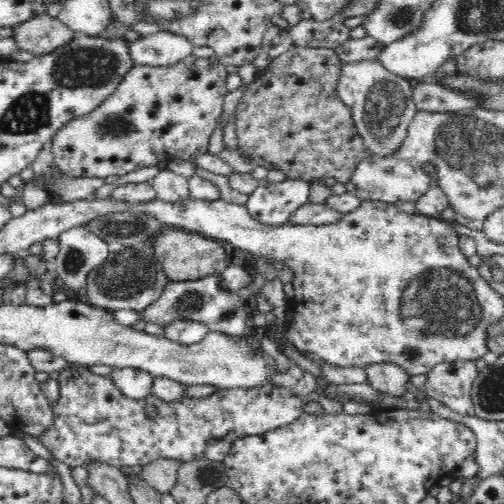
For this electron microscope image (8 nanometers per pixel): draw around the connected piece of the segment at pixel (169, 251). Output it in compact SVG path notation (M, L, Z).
M168 227L152 244L155 260L160 262L168 281L196 281L207 278L221 270L226 260L222 244L199 233L188 233Z

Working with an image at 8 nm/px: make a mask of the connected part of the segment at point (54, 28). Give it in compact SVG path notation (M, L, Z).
M45 13L14 27L11 37L16 41L18 49L39 57L64 46L74 38L74 34L58 18Z

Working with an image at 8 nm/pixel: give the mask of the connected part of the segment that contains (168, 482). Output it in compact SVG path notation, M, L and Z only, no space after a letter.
M158 459L142 467L140 477L160 495L169 494L176 484L178 468L182 461L176 459Z

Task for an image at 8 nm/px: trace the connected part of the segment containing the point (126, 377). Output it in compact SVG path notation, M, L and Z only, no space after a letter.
M114 367L109 376L128 398L151 399L151 388L155 378L149 372L132 367Z

